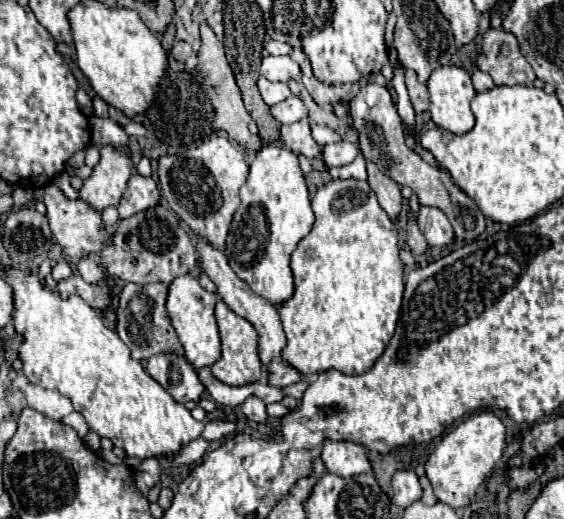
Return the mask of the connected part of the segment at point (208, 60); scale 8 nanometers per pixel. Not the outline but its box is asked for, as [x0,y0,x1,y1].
[199,24,261,152]

